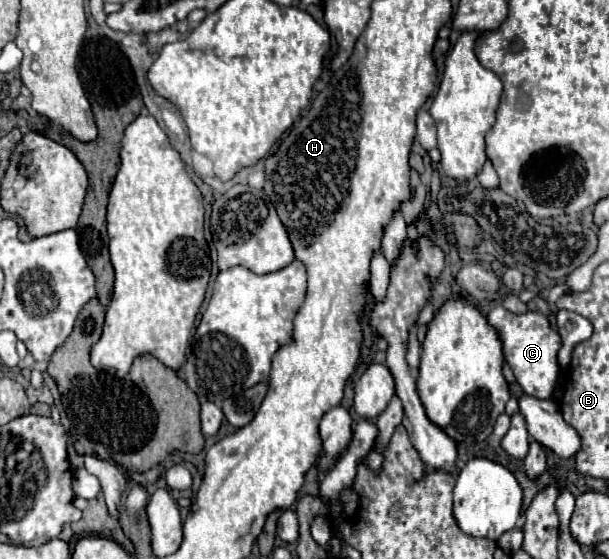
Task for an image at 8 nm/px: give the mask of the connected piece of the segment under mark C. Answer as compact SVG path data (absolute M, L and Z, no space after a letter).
M495 305L487 313L487 323L497 329L501 345L503 345L503 357L511 365L513 375L521 389L527 395L535 395L539 399L549 399L553 395L557 377L559 377L559 361L557 361L557 351L561 349L561 337L551 329L551 323L545 315L541 313L525 313L525 315L515 315L501 305Z

